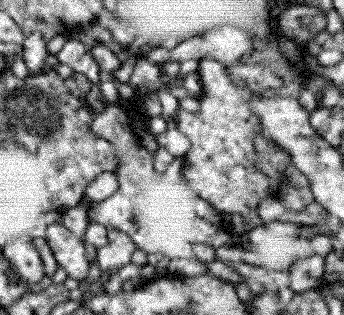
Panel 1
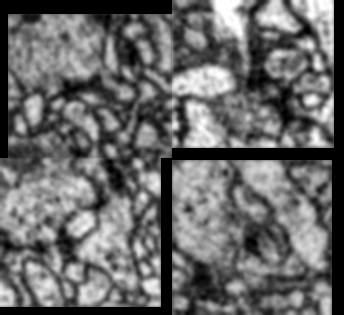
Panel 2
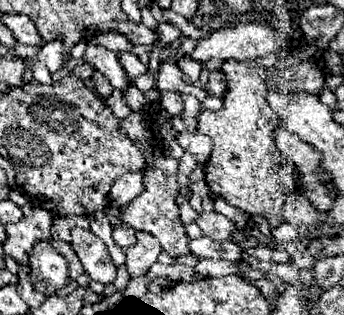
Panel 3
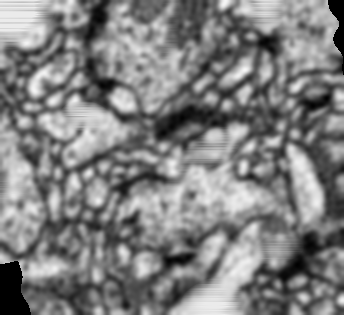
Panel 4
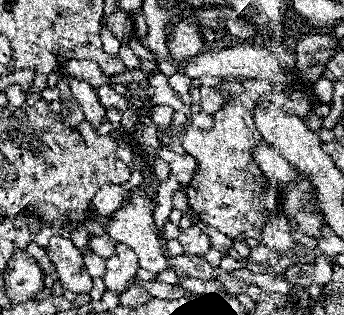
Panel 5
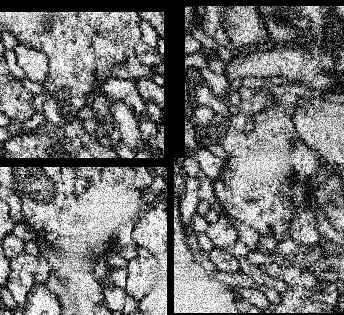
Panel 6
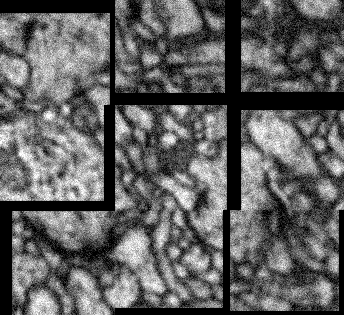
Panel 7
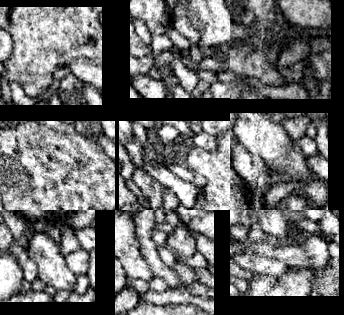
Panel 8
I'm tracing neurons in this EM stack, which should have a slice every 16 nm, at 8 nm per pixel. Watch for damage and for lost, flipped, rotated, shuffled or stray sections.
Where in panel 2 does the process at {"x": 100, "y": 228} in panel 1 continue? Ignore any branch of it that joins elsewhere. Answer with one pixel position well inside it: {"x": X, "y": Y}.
{"x": 75, "y": 272}

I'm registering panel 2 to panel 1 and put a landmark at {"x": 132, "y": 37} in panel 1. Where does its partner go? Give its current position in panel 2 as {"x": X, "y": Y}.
{"x": 134, "y": 97}

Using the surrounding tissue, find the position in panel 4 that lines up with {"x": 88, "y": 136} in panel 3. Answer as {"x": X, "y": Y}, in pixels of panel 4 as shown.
{"x": 170, "y": 56}

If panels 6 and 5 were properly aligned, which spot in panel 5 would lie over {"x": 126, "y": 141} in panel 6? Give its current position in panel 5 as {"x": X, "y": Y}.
{"x": 89, "y": 122}

